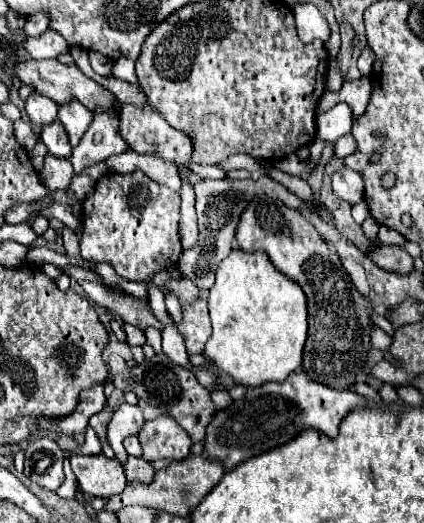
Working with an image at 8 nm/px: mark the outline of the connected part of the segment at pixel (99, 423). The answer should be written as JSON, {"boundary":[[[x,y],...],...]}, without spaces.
{"boundary":[[[105,406],[105,410],[101,410],[99,414],[95,414],[95,416],[89,420],[89,426],[95,430],[97,438],[101,440],[103,456],[107,456],[107,458],[113,458],[113,456],[115,456],[113,450],[111,450],[111,446],[109,446],[109,442],[107,442],[107,422],[111,420],[111,416],[113,416],[113,412]]]}

